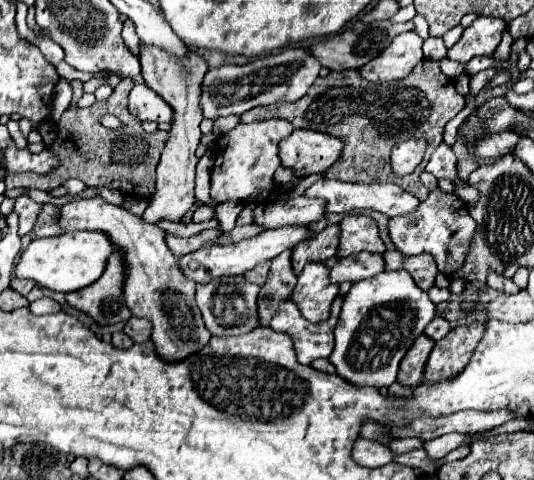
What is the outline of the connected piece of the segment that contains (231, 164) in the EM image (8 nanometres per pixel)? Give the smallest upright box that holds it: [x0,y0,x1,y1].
[212,119,290,201]

